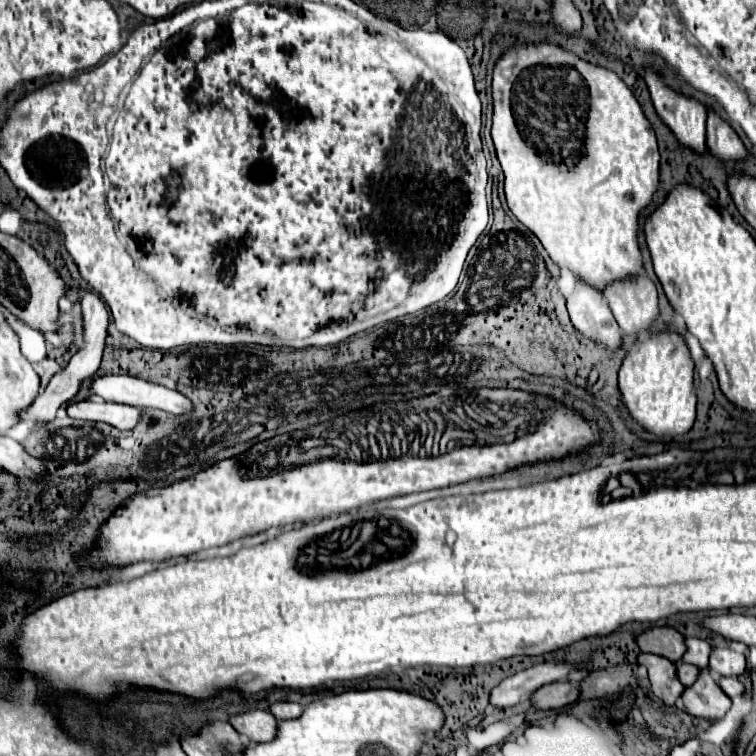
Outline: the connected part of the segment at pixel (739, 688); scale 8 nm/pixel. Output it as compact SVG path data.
M718 678L718 684L728 696L736 696L736 694L744 692L744 686L738 678Z

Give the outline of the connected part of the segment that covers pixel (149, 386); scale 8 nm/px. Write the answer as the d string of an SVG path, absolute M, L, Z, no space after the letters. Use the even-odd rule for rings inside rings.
M96 376L90 382L90 392L106 402L128 404L134 408L158 408L170 414L192 410L192 402L180 392L134 376Z

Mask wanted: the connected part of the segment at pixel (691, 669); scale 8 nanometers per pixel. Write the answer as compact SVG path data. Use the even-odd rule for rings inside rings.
M678 664L678 678L680 678L680 682L684 684L684 686L690 686L690 684L694 684L694 680L698 678L698 672L700 672L700 668L698 666L694 666L694 664Z

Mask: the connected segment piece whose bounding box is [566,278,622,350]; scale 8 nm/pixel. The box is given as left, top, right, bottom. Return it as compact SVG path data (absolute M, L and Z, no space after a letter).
M576 278L574 290L566 298L566 306L578 332L604 344L610 350L622 344L620 328L604 296L596 292L596 288L590 288L590 284L582 284L582 280Z

